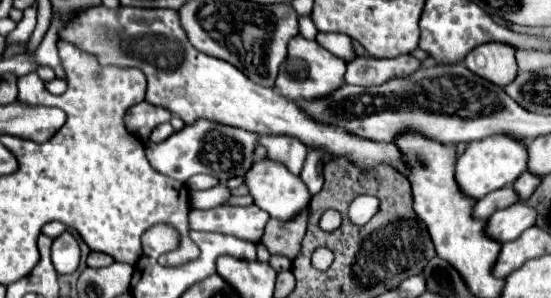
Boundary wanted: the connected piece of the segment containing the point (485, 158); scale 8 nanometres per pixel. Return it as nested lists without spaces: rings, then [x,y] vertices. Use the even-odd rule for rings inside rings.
[[[492,136],[478,142],[470,142],[466,152],[456,162],[456,182],[462,194],[468,198],[480,200],[488,192],[510,186],[524,170],[526,170],[526,146],[522,146],[518,140],[508,136]]]

